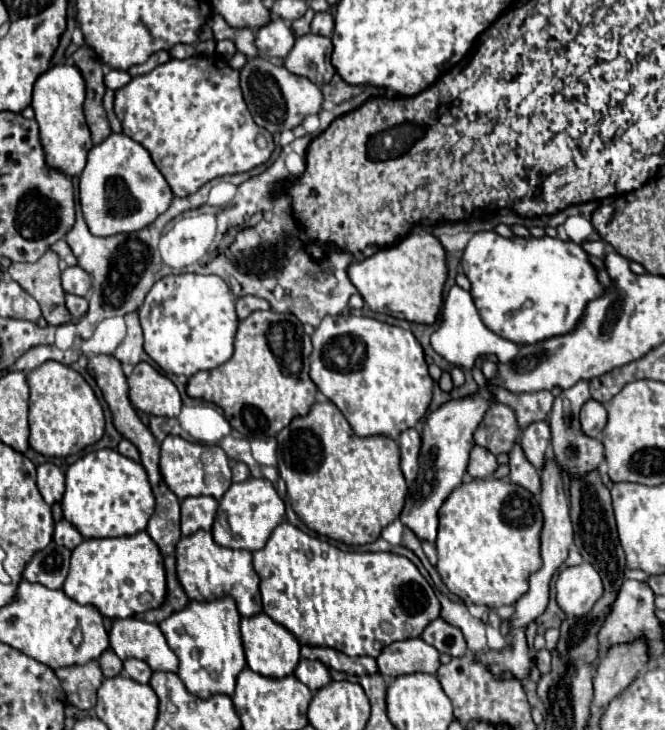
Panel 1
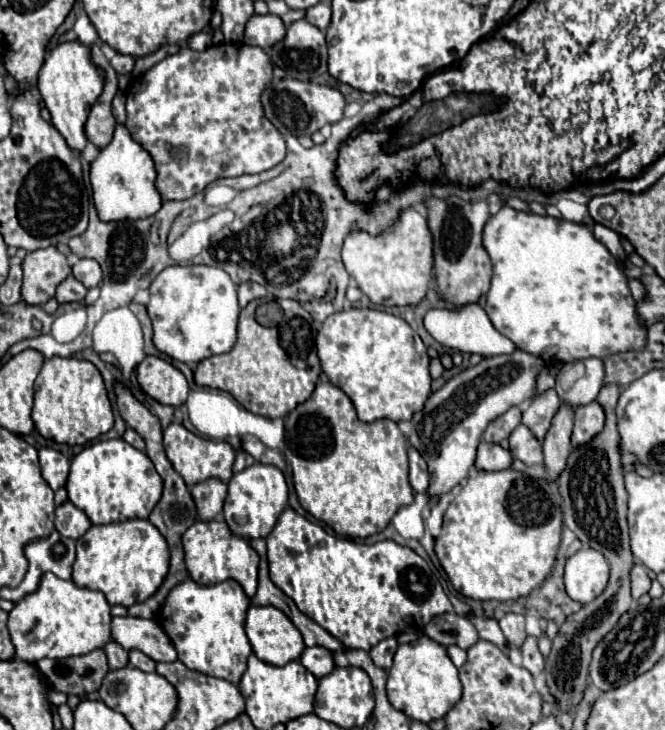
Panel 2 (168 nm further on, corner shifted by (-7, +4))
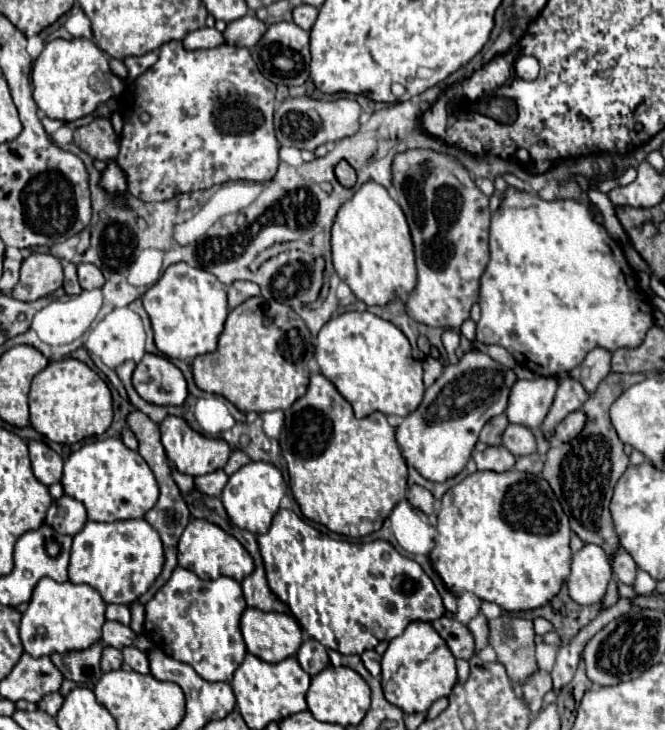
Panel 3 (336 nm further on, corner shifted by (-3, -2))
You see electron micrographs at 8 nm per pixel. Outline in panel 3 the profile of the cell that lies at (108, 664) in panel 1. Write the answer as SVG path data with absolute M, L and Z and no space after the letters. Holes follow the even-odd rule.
M104 647L102 651L102 671L114 671L122 667L122 653L114 647Z

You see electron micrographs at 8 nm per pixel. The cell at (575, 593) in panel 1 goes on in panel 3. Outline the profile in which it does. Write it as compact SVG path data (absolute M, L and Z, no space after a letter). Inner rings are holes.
M584 545L572 557L572 571L566 579L568 595L576 599L580 605L594 605L606 593L606 585L610 581L612 567L602 547Z

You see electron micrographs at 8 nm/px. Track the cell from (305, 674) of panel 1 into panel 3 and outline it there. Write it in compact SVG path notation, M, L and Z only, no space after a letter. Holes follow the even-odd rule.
M306 639L302 643L302 647L296 653L296 659L300 663L300 667L310 675L318 675L320 671L324 671L324 667L330 665L328 659L328 649L324 645L320 645L316 639Z

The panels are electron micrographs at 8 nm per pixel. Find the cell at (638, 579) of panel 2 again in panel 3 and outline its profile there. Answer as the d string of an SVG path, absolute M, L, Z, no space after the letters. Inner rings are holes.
M620 549L618 555L616 555L616 559L614 559L614 573L616 573L618 581L632 587L632 583L636 581L636 571L638 571L638 569L636 569L634 559L632 559L626 551Z

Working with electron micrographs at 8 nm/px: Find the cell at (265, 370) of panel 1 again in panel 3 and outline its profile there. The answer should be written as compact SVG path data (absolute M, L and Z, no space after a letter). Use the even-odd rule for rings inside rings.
M252 297L228 313L218 349L192 361L196 385L214 395L226 397L242 413L268 413L288 409L300 399L310 381L308 361L312 357L312 341L306 323L292 307ZM264 315L272 315L272 323L264 325Z

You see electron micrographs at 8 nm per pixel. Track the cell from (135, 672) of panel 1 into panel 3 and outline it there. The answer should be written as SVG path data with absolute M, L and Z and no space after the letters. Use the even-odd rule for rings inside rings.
M126 647L126 649L122 651L122 655L124 655L126 667L130 667L130 669L134 669L134 671L138 671L138 673L144 673L144 675L150 673L148 655L146 655L144 651L140 651L140 649L136 649L136 647Z

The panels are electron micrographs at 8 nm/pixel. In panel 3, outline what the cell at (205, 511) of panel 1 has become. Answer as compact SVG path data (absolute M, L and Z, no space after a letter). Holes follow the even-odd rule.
M218 469L218 471L214 471L214 473L196 477L196 479L194 479L194 485L196 485L196 489L198 489L200 493L204 493L204 495L220 497L226 481L228 481L228 475L226 475L222 469Z

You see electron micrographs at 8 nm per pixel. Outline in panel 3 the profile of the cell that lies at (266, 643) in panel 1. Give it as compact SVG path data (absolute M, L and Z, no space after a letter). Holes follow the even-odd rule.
M248 607L242 615L240 627L248 653L266 663L294 657L302 643L302 631L296 619L286 613L264 613Z

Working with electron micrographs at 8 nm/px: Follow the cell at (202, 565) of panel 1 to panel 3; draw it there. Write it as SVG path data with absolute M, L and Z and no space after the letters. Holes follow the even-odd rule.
M194 519L184 529L178 543L178 565L196 573L200 579L208 581L218 579L220 575L228 575L238 583L242 583L244 577L254 571L254 561L248 555L248 551L230 533L204 519Z

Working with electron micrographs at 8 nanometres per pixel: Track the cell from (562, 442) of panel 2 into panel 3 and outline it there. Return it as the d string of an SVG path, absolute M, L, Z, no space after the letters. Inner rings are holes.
M560 379L558 391L554 397L554 403L550 407L550 413L546 415L546 421L542 423L542 433L546 439L554 437L556 425L572 411L578 411L584 401L588 399L588 393L582 389L582 385L574 379Z

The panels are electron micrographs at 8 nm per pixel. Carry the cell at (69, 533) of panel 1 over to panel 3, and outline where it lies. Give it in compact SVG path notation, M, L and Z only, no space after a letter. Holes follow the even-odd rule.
M68 495L56 499L46 515L46 523L60 535L76 535L86 521L84 505Z

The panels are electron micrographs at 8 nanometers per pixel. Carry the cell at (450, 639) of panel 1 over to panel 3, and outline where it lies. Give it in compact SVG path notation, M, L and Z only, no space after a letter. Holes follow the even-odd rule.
M440 617L432 623L432 627L446 641L448 649L456 659L470 659L474 655L474 637L466 625L456 619Z

